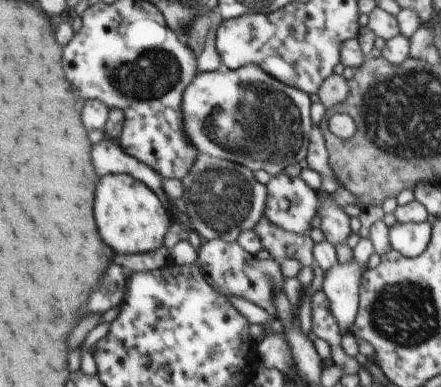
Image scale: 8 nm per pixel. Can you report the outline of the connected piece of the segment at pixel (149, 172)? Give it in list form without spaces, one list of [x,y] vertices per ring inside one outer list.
[[[106,137],[104,141],[96,143],[92,147],[92,163],[94,163],[96,173],[100,177],[106,175],[106,173],[110,173],[110,175],[127,174],[146,184],[156,195],[161,197],[163,203],[168,203],[168,208],[174,211],[175,219],[175,207],[168,197],[164,196],[162,175],[158,175],[152,167],[144,165],[142,161],[126,155],[123,149],[116,143],[116,140]]]

